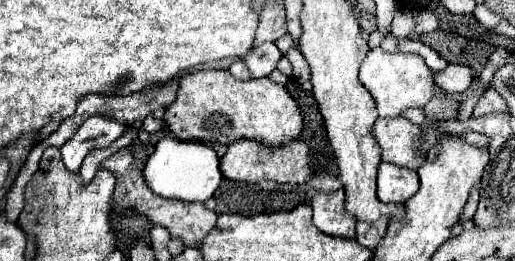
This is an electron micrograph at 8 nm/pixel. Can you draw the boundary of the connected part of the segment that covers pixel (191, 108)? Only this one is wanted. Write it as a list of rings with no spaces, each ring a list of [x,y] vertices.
[[[202,69],[186,73],[180,79],[176,101],[164,115],[170,131],[182,141],[222,143],[230,145],[238,139],[254,139],[268,147],[282,147],[300,139],[304,119],[296,101],[284,89],[268,77],[240,81],[226,69]]]

